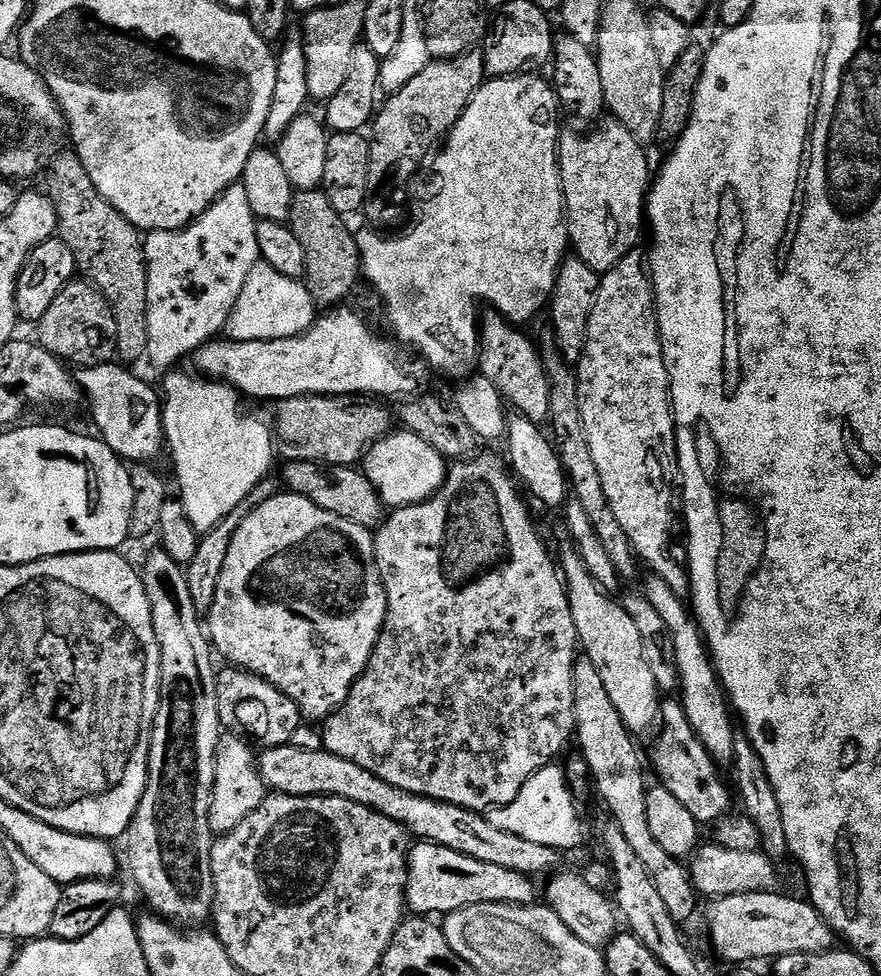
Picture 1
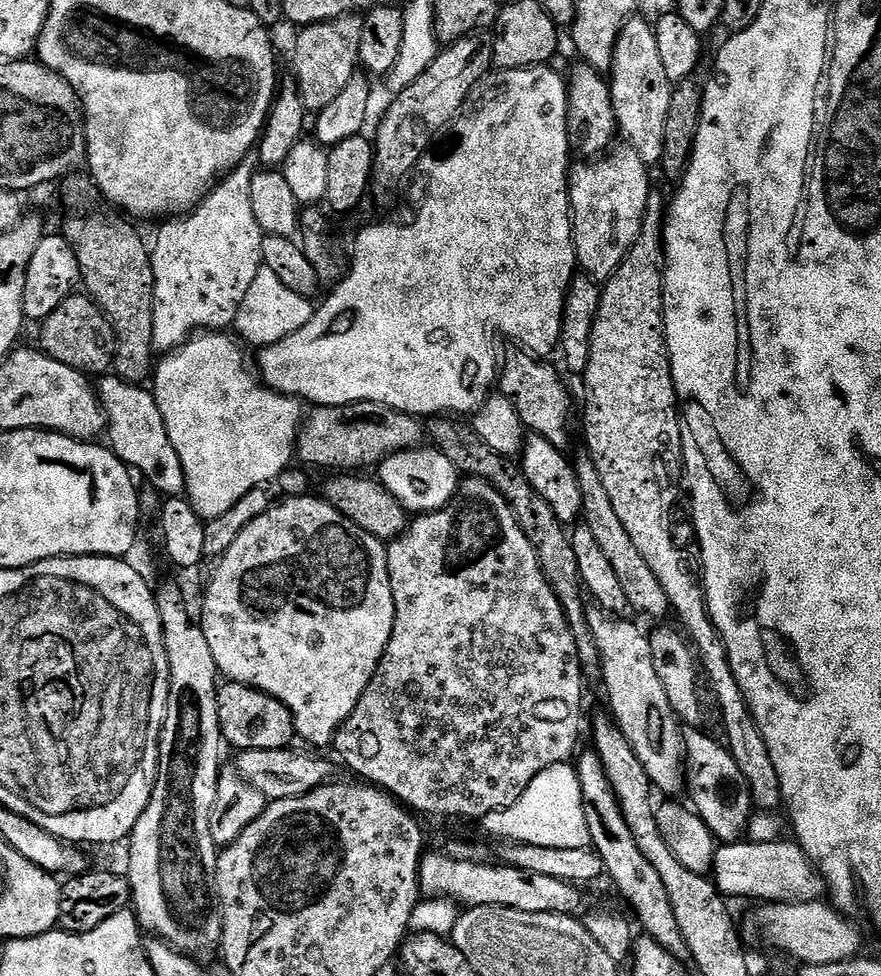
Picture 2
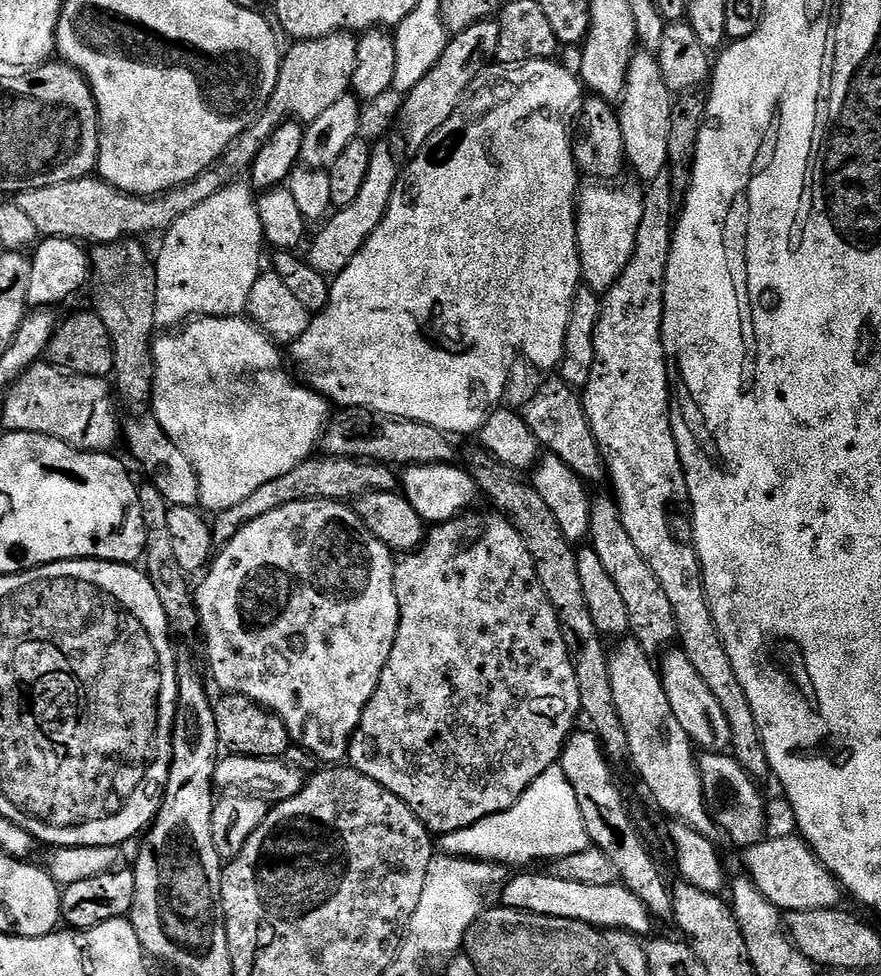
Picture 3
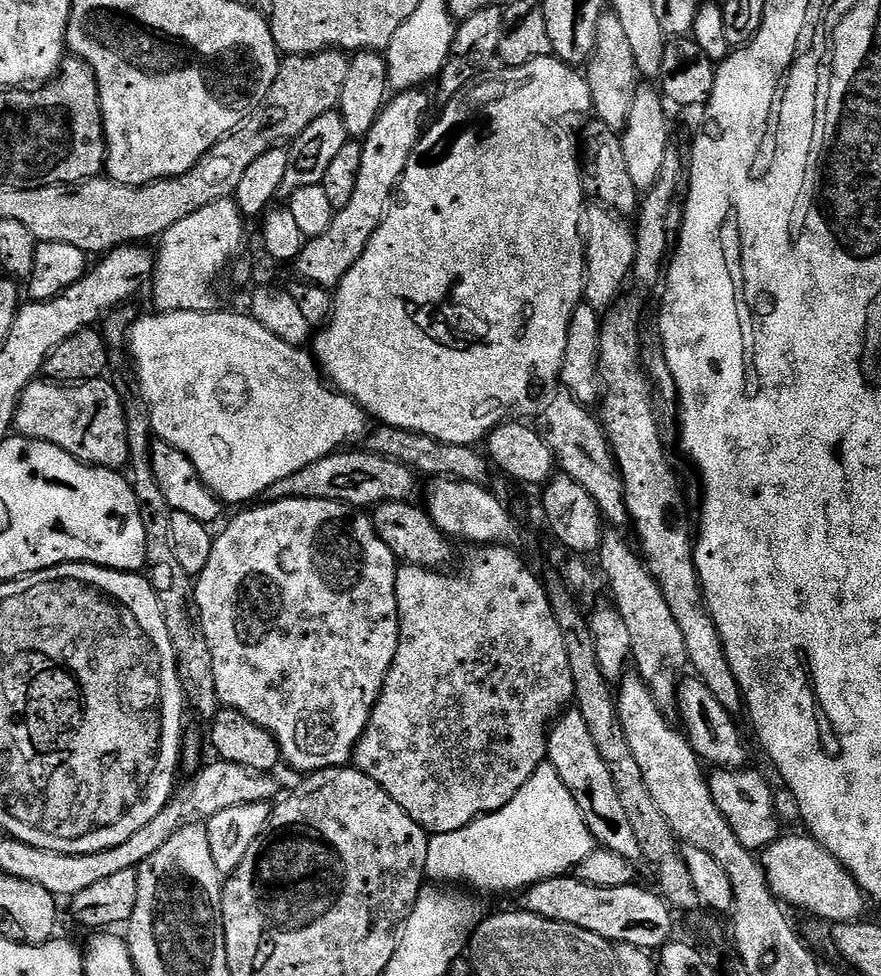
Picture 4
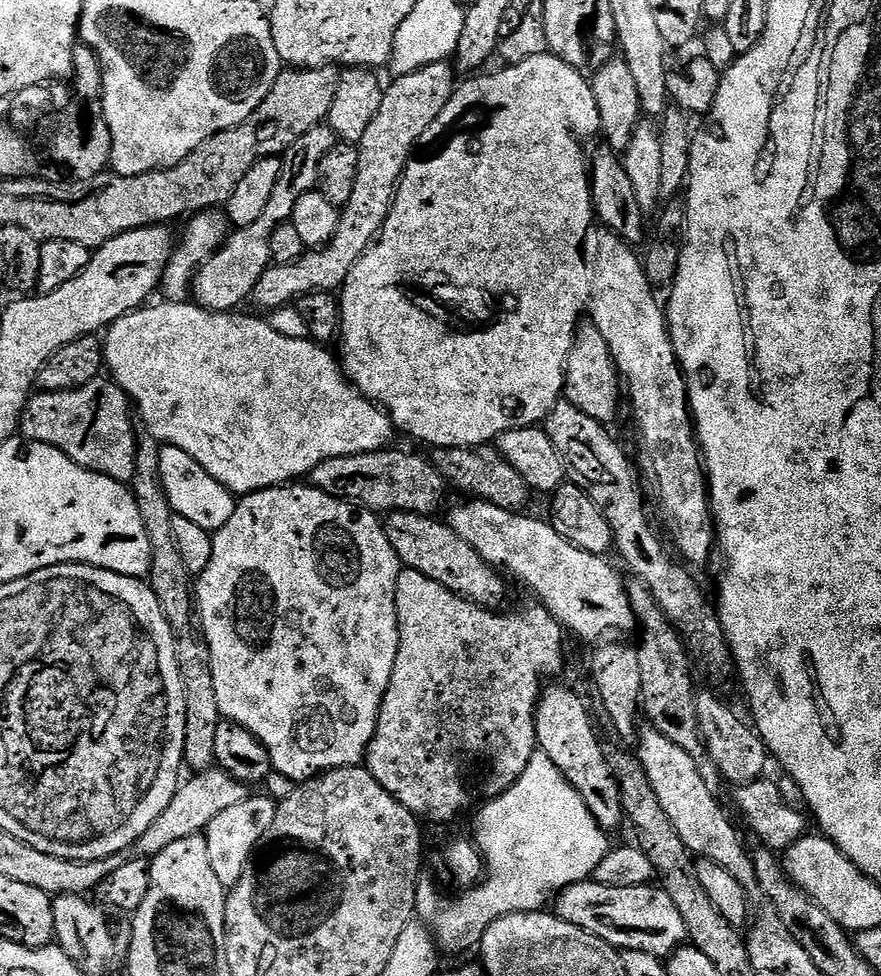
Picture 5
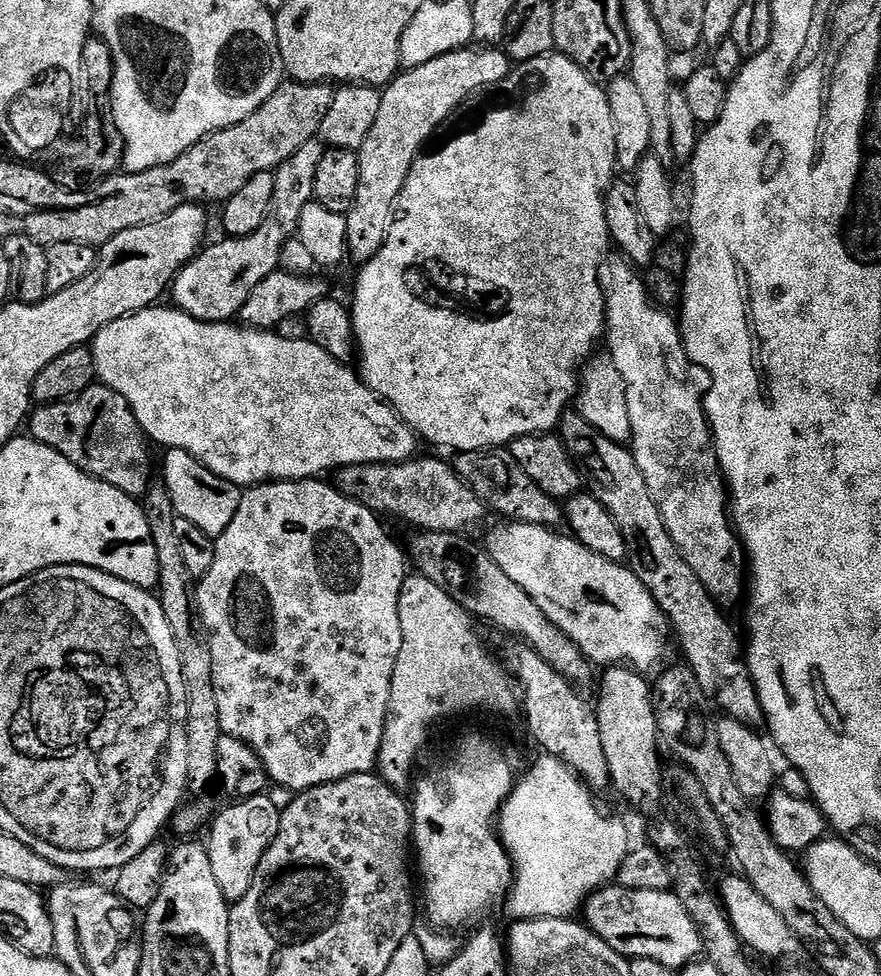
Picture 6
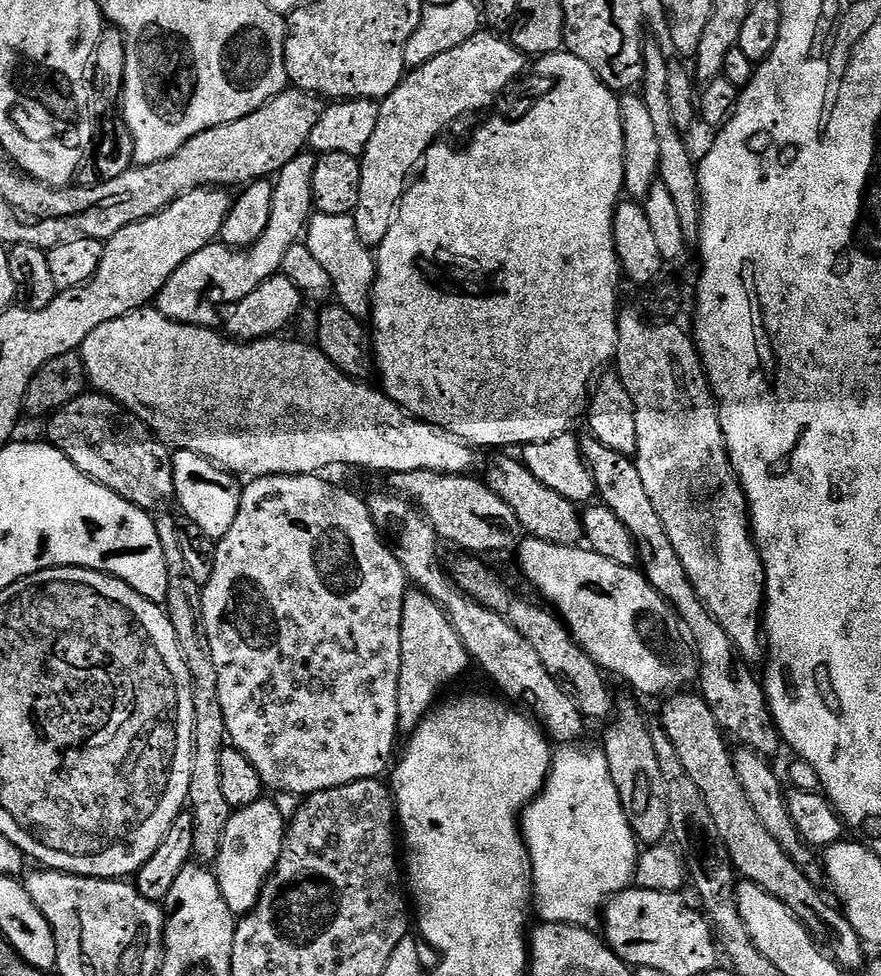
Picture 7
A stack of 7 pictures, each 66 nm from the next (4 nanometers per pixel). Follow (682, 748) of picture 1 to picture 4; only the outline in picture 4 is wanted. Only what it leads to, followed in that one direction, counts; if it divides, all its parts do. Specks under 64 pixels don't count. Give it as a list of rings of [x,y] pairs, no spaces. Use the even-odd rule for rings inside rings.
[[[716,768],[714,774],[708,776],[708,785],[714,804],[718,806],[718,810],[722,810],[726,822],[730,822],[742,846],[746,846],[746,850],[759,853],[780,839],[782,821],[776,813],[776,793],[773,785],[768,785],[766,777],[748,771]]]

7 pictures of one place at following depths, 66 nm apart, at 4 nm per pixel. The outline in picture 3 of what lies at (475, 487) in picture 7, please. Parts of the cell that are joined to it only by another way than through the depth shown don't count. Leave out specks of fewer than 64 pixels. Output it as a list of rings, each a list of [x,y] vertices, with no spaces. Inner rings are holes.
[[[313,454],[307,460],[298,462],[294,470],[274,478],[274,482],[266,482],[266,486],[258,486],[250,498],[238,502],[238,506],[230,506],[230,510],[222,510],[211,517],[212,543],[223,546],[238,534],[242,526],[246,526],[254,518],[262,514],[270,514],[270,510],[278,510],[278,506],[286,506],[290,502],[306,502],[307,500],[334,500],[352,502],[356,497],[367,492],[394,492],[398,488],[398,476],[387,464],[378,464],[371,460],[352,460],[349,456],[329,456]]]

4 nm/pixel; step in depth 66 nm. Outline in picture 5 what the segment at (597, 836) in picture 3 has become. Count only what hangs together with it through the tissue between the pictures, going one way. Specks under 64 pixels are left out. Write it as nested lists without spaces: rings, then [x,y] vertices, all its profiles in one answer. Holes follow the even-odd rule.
[[[550,688],[541,695],[536,707],[536,742],[539,751],[552,759],[561,774],[580,792],[600,827],[606,833],[614,834],[625,826],[626,817],[619,784],[609,764],[609,753],[604,753],[600,745],[600,736],[588,713],[588,704],[578,693],[568,688]]]

